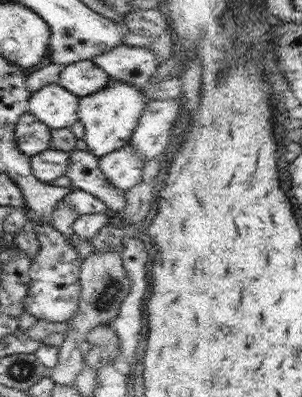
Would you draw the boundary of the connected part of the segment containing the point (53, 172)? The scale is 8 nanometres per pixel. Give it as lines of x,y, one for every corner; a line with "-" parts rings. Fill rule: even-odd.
48,149
31,157
31,169
34,177
44,183
53,183
68,172
71,152

